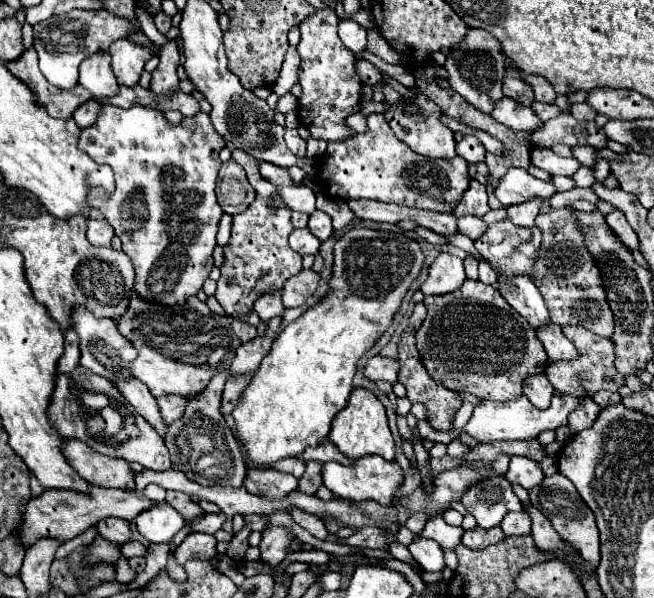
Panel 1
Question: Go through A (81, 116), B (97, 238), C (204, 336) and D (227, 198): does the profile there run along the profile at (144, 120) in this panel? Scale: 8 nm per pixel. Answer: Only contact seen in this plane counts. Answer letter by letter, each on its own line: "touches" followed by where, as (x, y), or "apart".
A: touches (95, 120)
B: touches (111, 226)
C: touches (162, 303)
D: touches (215, 188)

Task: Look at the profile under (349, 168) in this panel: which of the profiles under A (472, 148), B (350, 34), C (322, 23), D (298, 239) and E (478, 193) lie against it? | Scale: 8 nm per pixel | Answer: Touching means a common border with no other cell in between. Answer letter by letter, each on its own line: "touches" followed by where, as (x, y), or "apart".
A: touches (463, 158)
B: apart
C: touches (340, 140)
D: apart
E: touches (462, 195)

